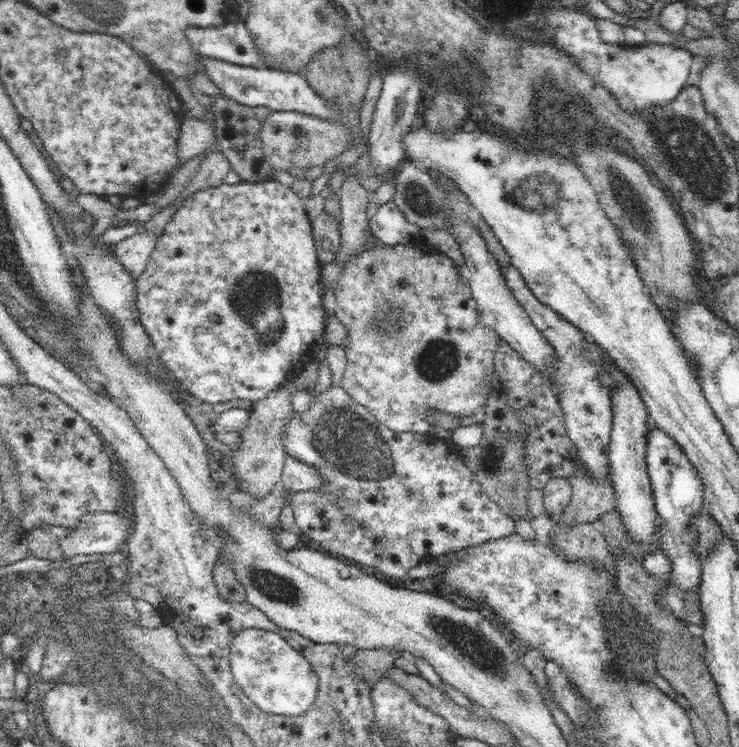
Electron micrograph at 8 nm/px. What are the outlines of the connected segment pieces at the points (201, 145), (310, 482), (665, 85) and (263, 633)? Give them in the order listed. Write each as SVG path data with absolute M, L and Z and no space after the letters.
M182 118L182 130L178 138L178 150L176 160L180 166L184 166L194 156L200 156L206 148L216 148L216 136L212 126L206 122L198 122L196 118L184 120Z
M290 456L284 462L282 484L284 484L284 488L290 488L292 492L308 492L308 490L320 492L326 486L324 478L318 474L318 470L314 466L294 460Z
M560 4L544 6L544 20L552 32L554 48L566 56L572 56L578 66L592 76L596 86L606 88L618 102L622 110L634 116L644 116L648 108L664 108L672 104L678 94L684 90L686 80L690 76L690 66L694 54L686 48L662 46L656 42L648 42L646 48L632 46L614 46L600 38L596 28L596 18L582 14L576 8L566 8Z
M258 628L242 630L232 640L230 664L236 686L240 686L244 696L264 714L298 718L314 704L318 676L314 670L310 670L310 662L306 662L304 656L296 652L278 632Z

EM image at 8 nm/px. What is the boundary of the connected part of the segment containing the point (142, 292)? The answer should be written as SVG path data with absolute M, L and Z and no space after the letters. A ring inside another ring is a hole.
M280 178L276 180L264 180L264 182L242 182L240 186L220 184L220 188L200 190L190 200L184 202L184 206L178 210L172 222L166 224L166 230L156 242L156 248L148 260L148 268L144 274L136 278L136 310L140 314L140 322L146 328L148 336L154 342L154 348L160 354L160 362L180 380L182 388L196 400L212 406L214 402L226 402L236 398L248 398L248 400L262 400L270 392L278 390L284 382L294 380L304 368L314 362L314 354L320 350L320 346L326 342L326 320L328 314L322 306L322 264L318 260L318 248L314 240L316 226L310 224L306 216L306 204L300 196L292 192L292 188L286 188L280 184Z

